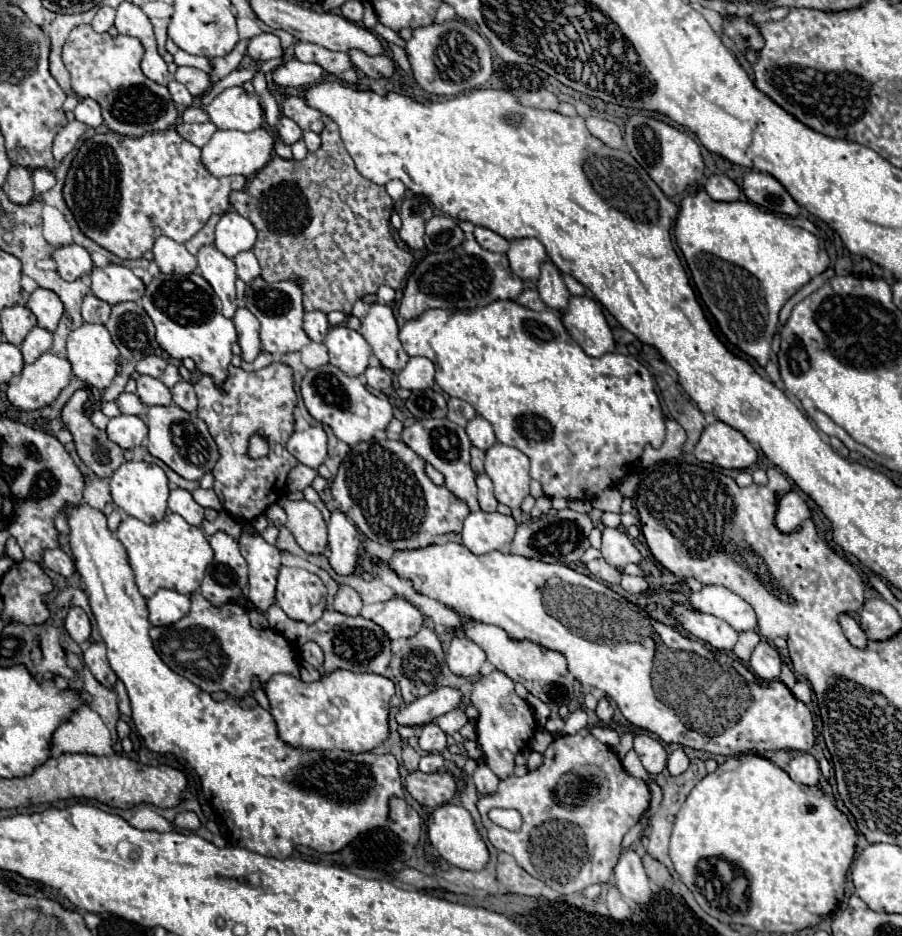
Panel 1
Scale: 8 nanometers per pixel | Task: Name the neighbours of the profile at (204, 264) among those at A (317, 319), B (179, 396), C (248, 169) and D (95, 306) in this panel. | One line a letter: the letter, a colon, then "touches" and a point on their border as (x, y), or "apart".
A: apart
B: apart
C: apart
D: apart

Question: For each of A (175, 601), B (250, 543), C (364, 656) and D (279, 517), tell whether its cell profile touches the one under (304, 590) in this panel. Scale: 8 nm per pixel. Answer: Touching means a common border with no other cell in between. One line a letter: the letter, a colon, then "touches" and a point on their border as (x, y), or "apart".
A: apart
B: touches (276, 582)
C: touches (298, 620)
D: apart

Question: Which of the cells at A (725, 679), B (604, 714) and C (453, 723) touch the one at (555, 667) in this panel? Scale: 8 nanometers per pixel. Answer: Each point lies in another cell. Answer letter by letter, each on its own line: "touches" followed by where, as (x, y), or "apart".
A: touches (526, 639)
B: apart
C: apart

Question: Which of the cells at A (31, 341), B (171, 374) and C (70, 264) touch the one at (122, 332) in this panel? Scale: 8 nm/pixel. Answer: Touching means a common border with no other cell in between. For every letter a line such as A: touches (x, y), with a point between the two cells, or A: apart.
A: apart
B: apart
C: apart

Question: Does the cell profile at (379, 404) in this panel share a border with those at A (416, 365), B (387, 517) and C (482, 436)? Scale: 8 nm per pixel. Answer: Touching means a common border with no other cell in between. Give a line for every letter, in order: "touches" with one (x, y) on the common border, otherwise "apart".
A: apart
B: touches (363, 440)
C: apart

